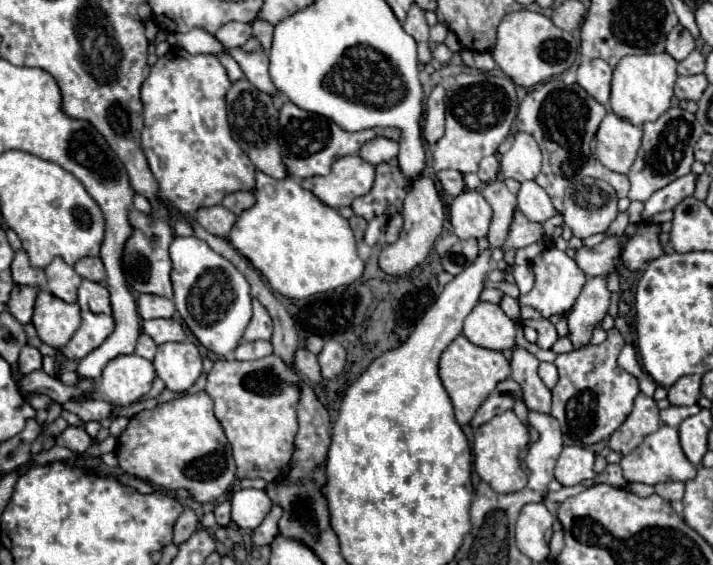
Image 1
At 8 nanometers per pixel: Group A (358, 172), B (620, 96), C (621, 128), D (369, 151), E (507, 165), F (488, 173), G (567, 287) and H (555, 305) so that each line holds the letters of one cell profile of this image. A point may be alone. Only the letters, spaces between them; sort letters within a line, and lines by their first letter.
A
B
C
D
E
F
G H

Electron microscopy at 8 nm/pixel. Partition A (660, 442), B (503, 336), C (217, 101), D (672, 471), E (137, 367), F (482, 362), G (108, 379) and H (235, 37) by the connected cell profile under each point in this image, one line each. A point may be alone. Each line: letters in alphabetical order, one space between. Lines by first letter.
A D
B
C
E G
F
H

